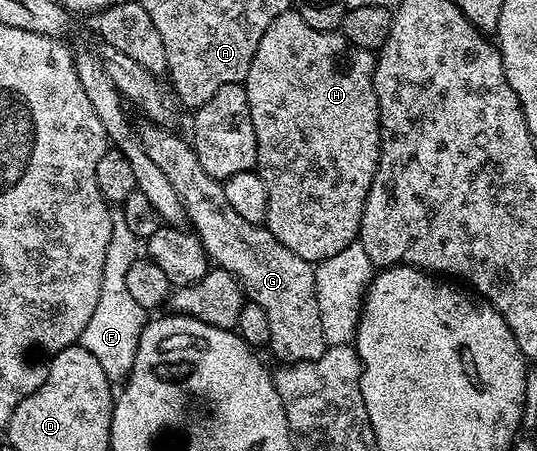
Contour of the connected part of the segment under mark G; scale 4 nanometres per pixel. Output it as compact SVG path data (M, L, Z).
M144 124L137 125L135 129L135 134L143 145L143 151L147 151L147 156L158 165L159 171L167 175L171 187L175 187L175 195L179 195L183 203L185 220L191 226L192 232L196 233L197 238L203 243L210 262L216 268L233 274L246 298L263 307L263 312L266 313L271 326L268 348L273 349L274 355L279 359L278 362L292 363L319 359L319 355L325 353L327 346L323 335L323 323L319 320L319 299L315 295L314 266L310 262L299 259L295 251L287 251L287 247L283 247L283 243L279 243L279 239L275 239L275 235L271 235L271 231L264 224L247 223L243 215L235 212L227 203L224 184L207 175L203 167L199 167L199 159L195 155L192 144L186 138L184 141L179 134L173 133L177 131L164 125Z

